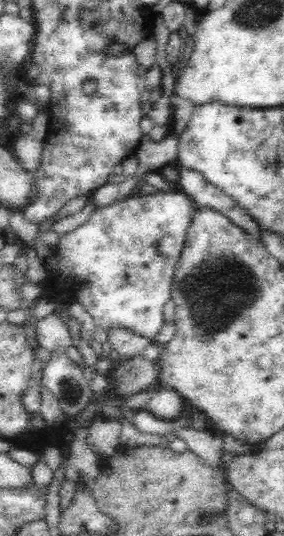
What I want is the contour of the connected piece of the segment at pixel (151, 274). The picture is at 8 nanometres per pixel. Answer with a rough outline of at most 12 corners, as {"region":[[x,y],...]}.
{"region":[[129,194],[59,234],[42,296],[153,340],[198,204]]}

